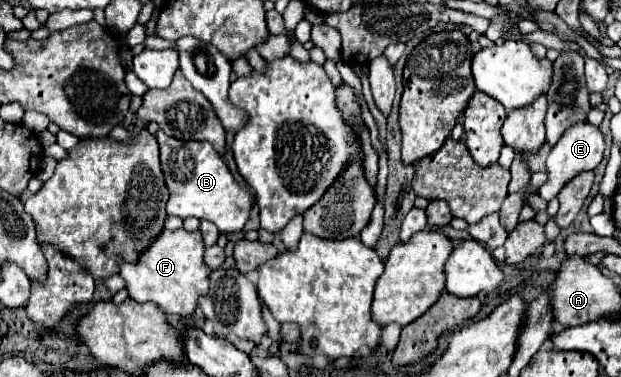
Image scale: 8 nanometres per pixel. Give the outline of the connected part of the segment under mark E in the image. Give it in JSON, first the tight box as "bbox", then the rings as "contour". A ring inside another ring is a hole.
{"bbox":[538,122,604,202],"contour":[[[586,122],[586,124],[574,124],[572,128],[568,128],[568,132],[564,132],[564,136],[552,148],[552,152],[550,152],[550,156],[546,160],[548,182],[538,190],[538,194],[546,202],[550,202],[560,192],[560,188],[568,180],[572,180],[576,174],[580,174],[582,170],[594,170],[602,162],[602,152],[604,152],[604,136],[602,136],[600,128],[592,126],[590,122]]]}

